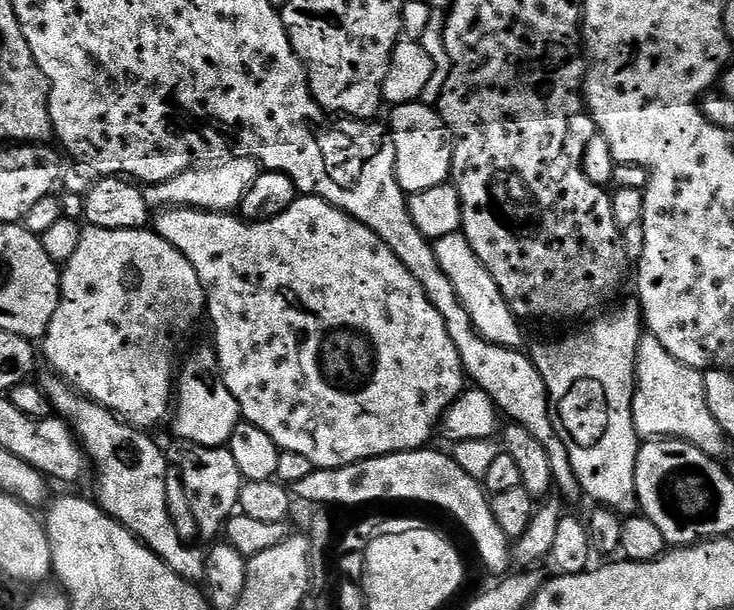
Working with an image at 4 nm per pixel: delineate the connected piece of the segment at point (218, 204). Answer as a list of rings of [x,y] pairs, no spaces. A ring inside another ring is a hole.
[[[225,160],[213,163],[203,170],[183,172],[166,182],[151,185],[147,189],[146,195],[149,205],[152,206],[175,206],[194,208],[201,212],[232,214],[239,209],[242,198],[246,198],[246,194],[250,194],[250,186],[254,186],[261,171],[260,165],[255,160]]]

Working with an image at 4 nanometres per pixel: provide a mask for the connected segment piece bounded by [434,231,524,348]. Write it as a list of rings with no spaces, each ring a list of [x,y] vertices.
[[[463,231],[438,238],[434,241],[434,247],[438,266],[442,268],[446,278],[454,284],[454,290],[462,302],[462,306],[466,308],[466,314],[470,314],[470,318],[481,336],[506,348],[520,348],[524,340],[523,334],[520,333],[521,325],[510,310],[506,298],[498,290],[494,278],[490,278],[486,266],[482,266],[478,254],[474,254],[474,250],[470,250],[470,242],[464,237]]]

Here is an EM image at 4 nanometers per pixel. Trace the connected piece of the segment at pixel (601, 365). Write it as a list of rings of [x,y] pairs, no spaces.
[[[639,303],[623,304],[597,315],[573,336],[531,349],[530,355],[546,382],[552,421],[570,454],[581,493],[627,518],[638,508],[636,459],[642,439],[636,432],[632,403],[644,323]]]

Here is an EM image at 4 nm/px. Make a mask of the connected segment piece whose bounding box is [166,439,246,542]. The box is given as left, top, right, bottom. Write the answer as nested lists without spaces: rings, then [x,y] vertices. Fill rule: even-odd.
[[[173,439],[171,443],[172,445],[167,445],[166,448],[168,463],[172,466],[180,464],[180,476],[184,479],[184,496],[188,499],[192,520],[208,542],[215,541],[219,537],[216,535],[225,531],[228,520],[239,505],[240,491],[246,482],[234,462],[234,454],[230,454],[227,446],[215,448],[177,439]]]

